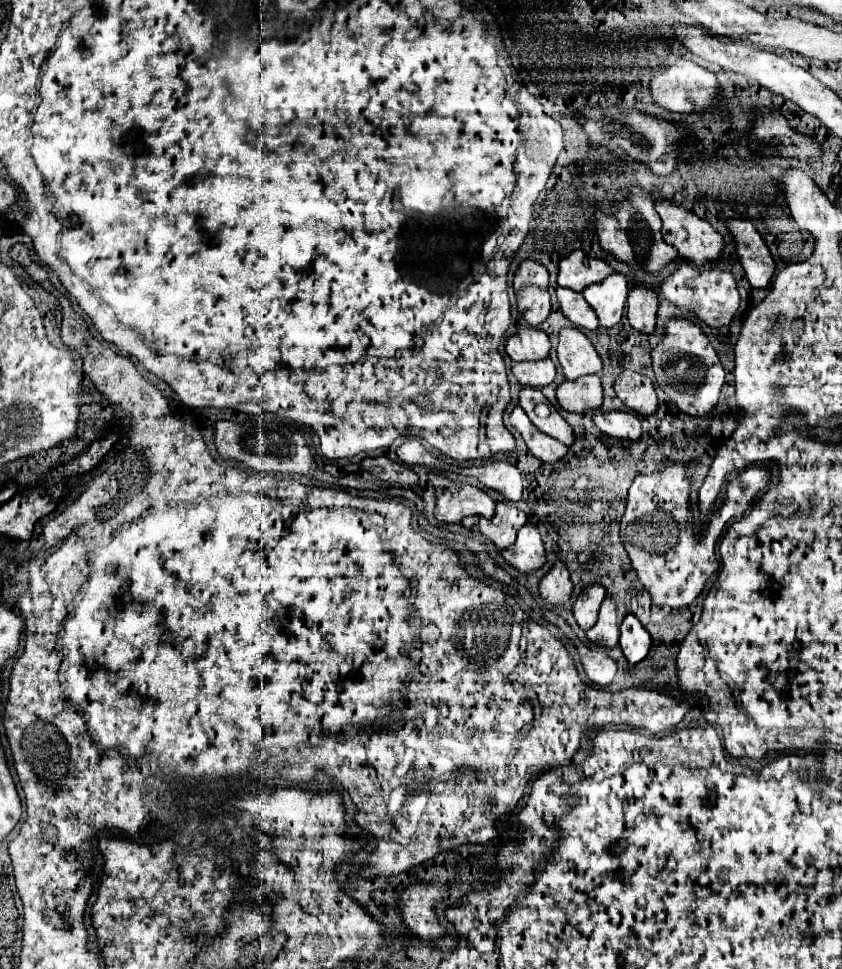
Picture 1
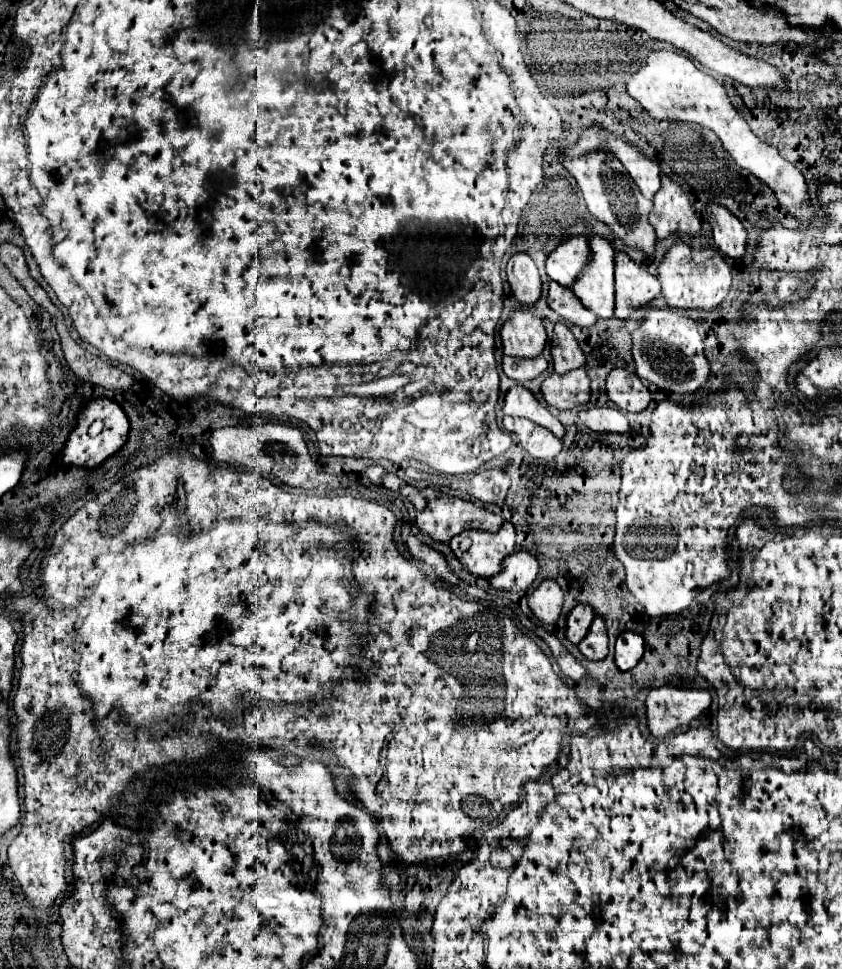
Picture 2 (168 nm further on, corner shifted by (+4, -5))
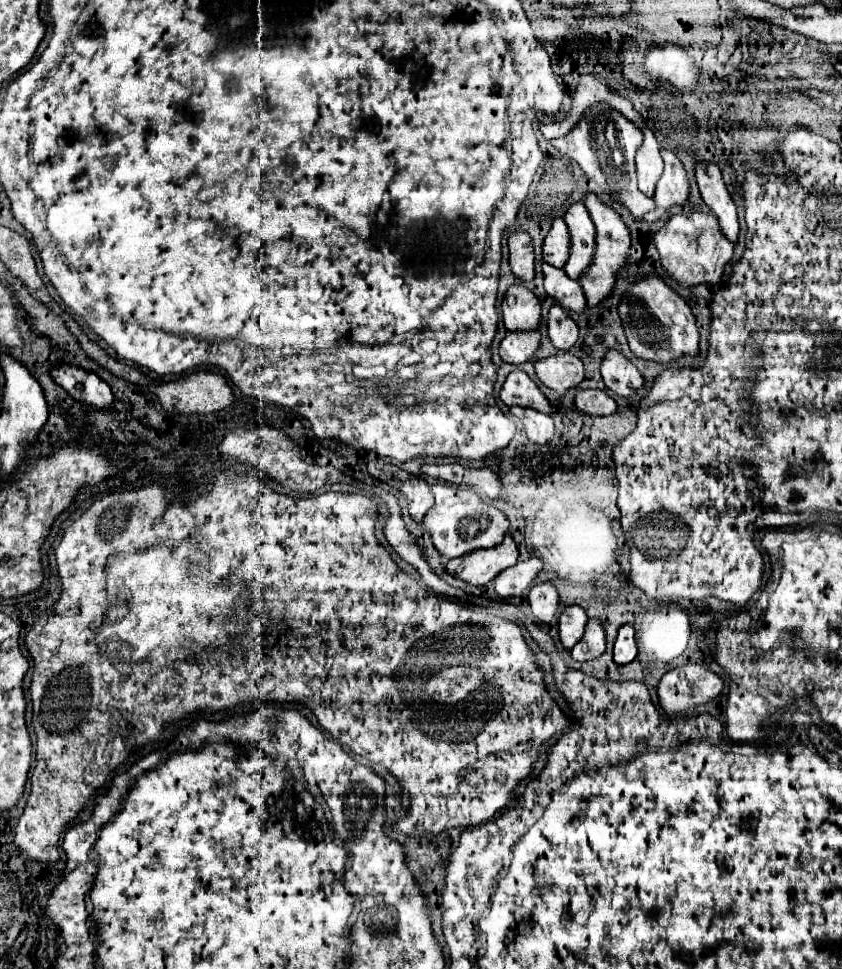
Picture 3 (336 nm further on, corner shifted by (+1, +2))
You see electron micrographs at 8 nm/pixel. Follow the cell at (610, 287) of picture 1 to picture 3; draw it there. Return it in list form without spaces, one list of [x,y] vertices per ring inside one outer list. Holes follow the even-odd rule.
[[[573,204],[565,214],[565,222],[571,232],[571,256],[563,270],[571,280],[581,280],[595,256],[595,224],[585,204]]]

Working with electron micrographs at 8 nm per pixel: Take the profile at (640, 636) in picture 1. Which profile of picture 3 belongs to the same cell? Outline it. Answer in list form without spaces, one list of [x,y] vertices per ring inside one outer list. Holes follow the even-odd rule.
[[[623,626],[617,634],[615,640],[615,650],[613,650],[613,660],[617,664],[629,664],[637,656],[637,640],[635,640],[635,628],[633,626]]]

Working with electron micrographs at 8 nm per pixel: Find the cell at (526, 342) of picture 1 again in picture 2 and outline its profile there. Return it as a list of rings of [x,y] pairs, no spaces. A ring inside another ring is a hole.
[[[512,311],[502,325],[500,335],[504,355],[532,359],[544,351],[546,331],[542,319],[530,311]]]

